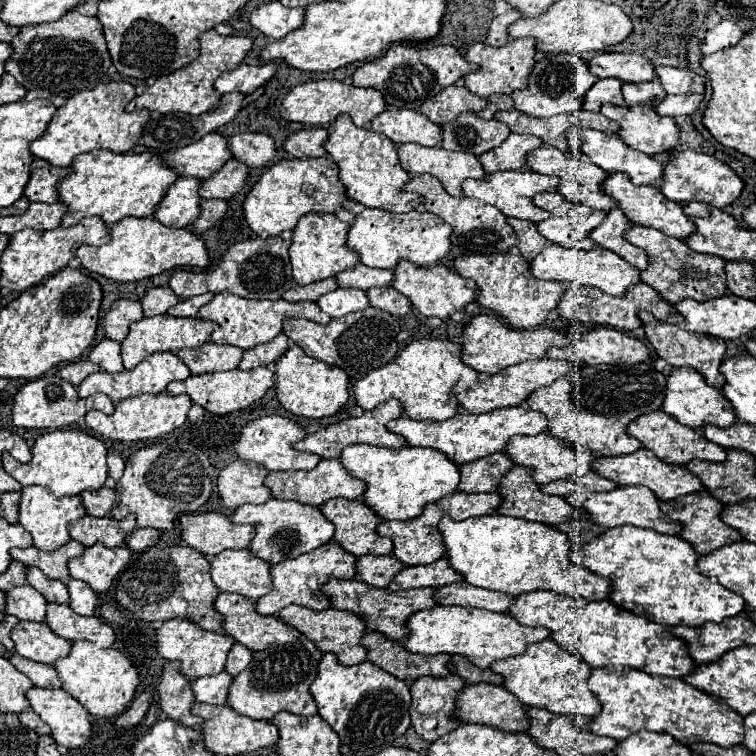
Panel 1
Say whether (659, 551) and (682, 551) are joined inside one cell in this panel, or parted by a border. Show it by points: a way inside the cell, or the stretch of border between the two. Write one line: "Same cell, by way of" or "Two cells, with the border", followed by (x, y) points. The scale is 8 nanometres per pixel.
Same cell, by way of (670, 554)

